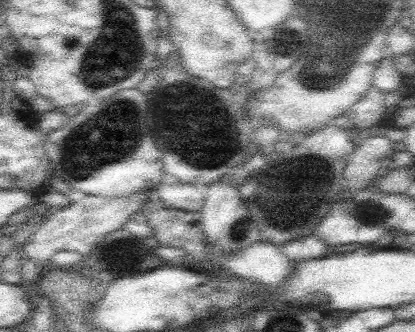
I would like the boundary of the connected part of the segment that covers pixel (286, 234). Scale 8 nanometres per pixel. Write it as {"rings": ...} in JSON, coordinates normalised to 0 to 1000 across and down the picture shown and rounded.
{"rings":[[[795,373],[752,401],[699,458],[699,524],[694,464],[660,458],[655,512],[651,482],[617,464],[588,485],[588,500],[573,518],[540,530],[540,545],[559,542],[552,551],[569,551],[578,563],[602,657],[627,687],[627,723],[682,744],[684,729],[752,705],[752,687],[766,687],[817,596],[836,485],[872,425],[867,398],[858,392]]]}

